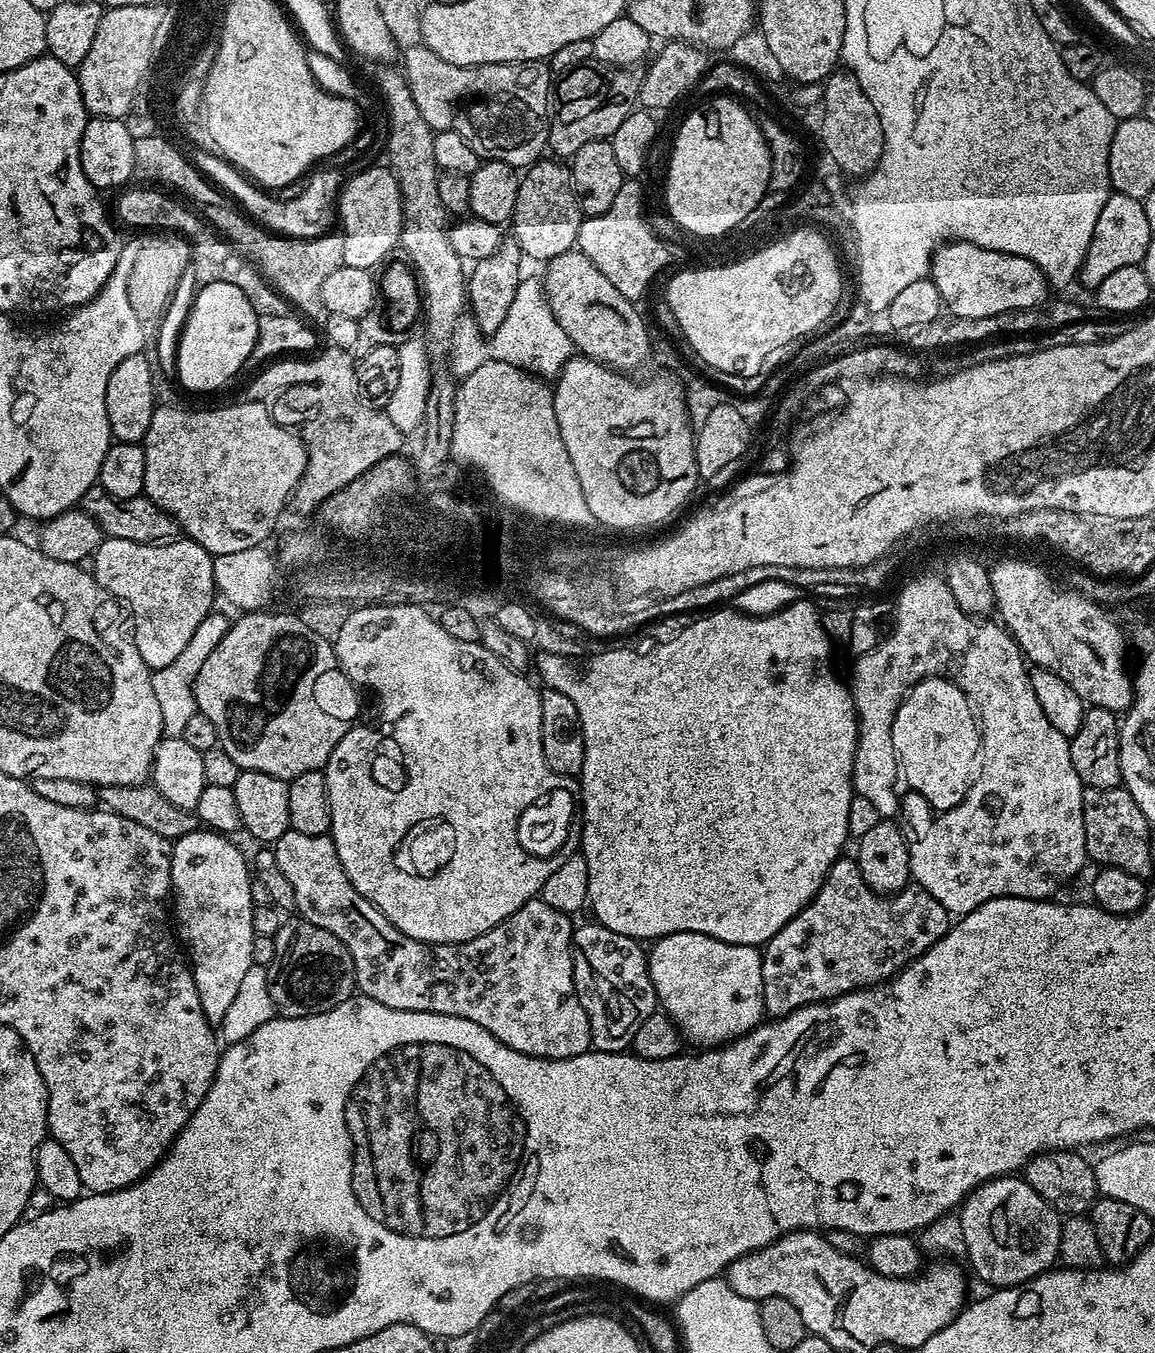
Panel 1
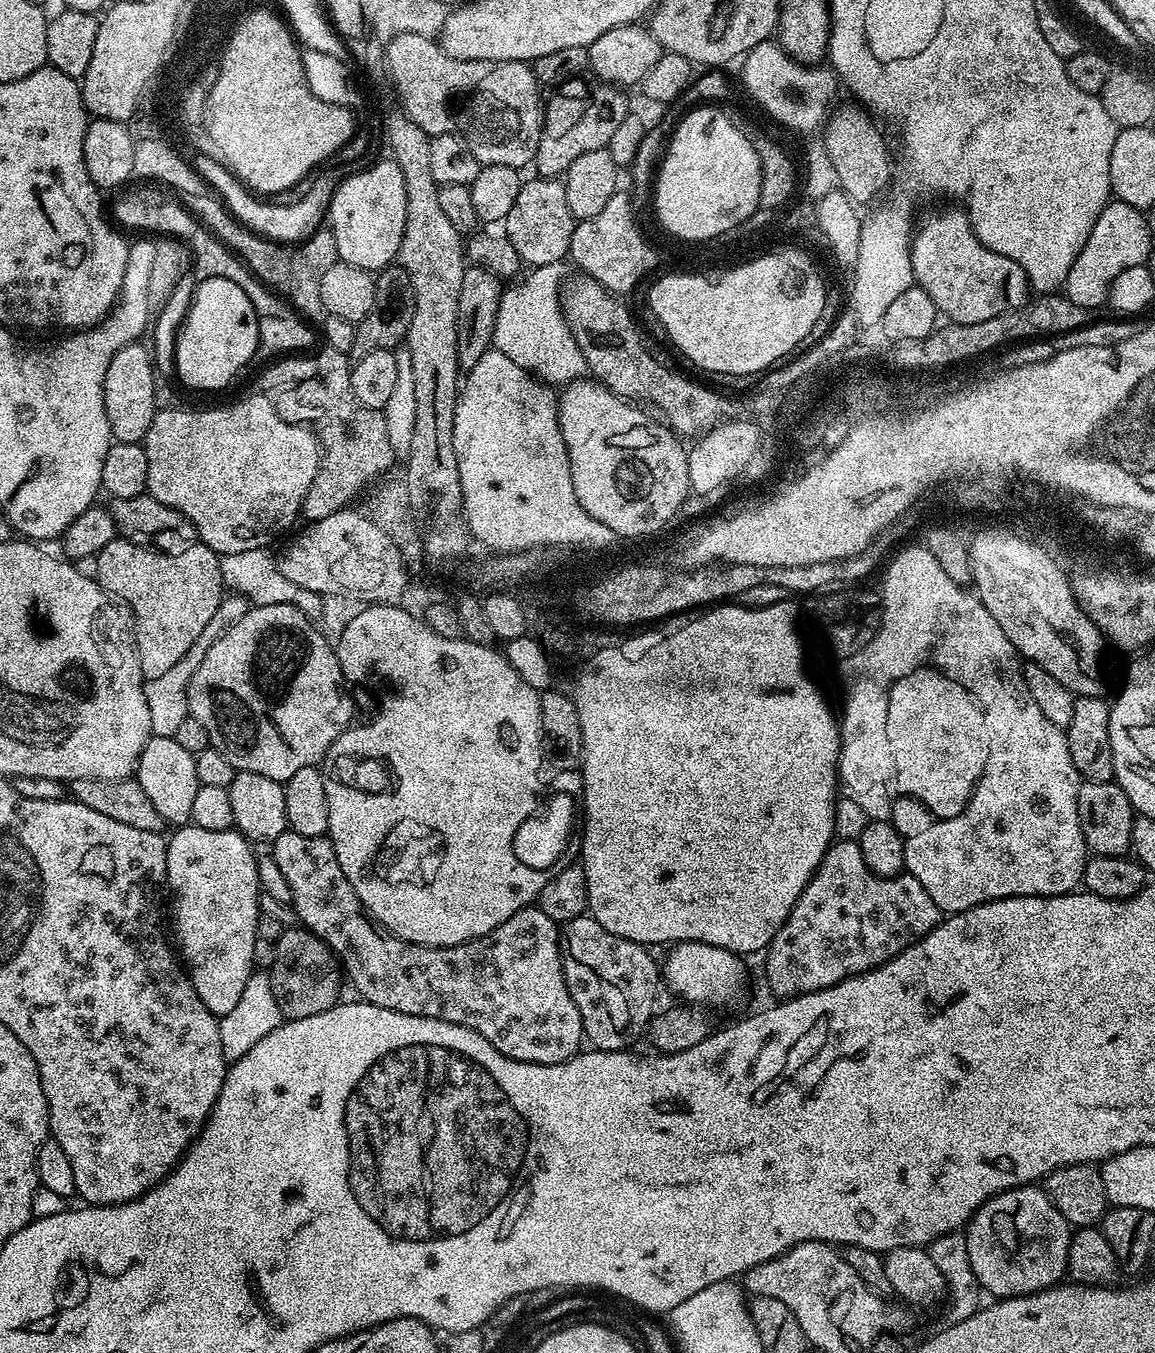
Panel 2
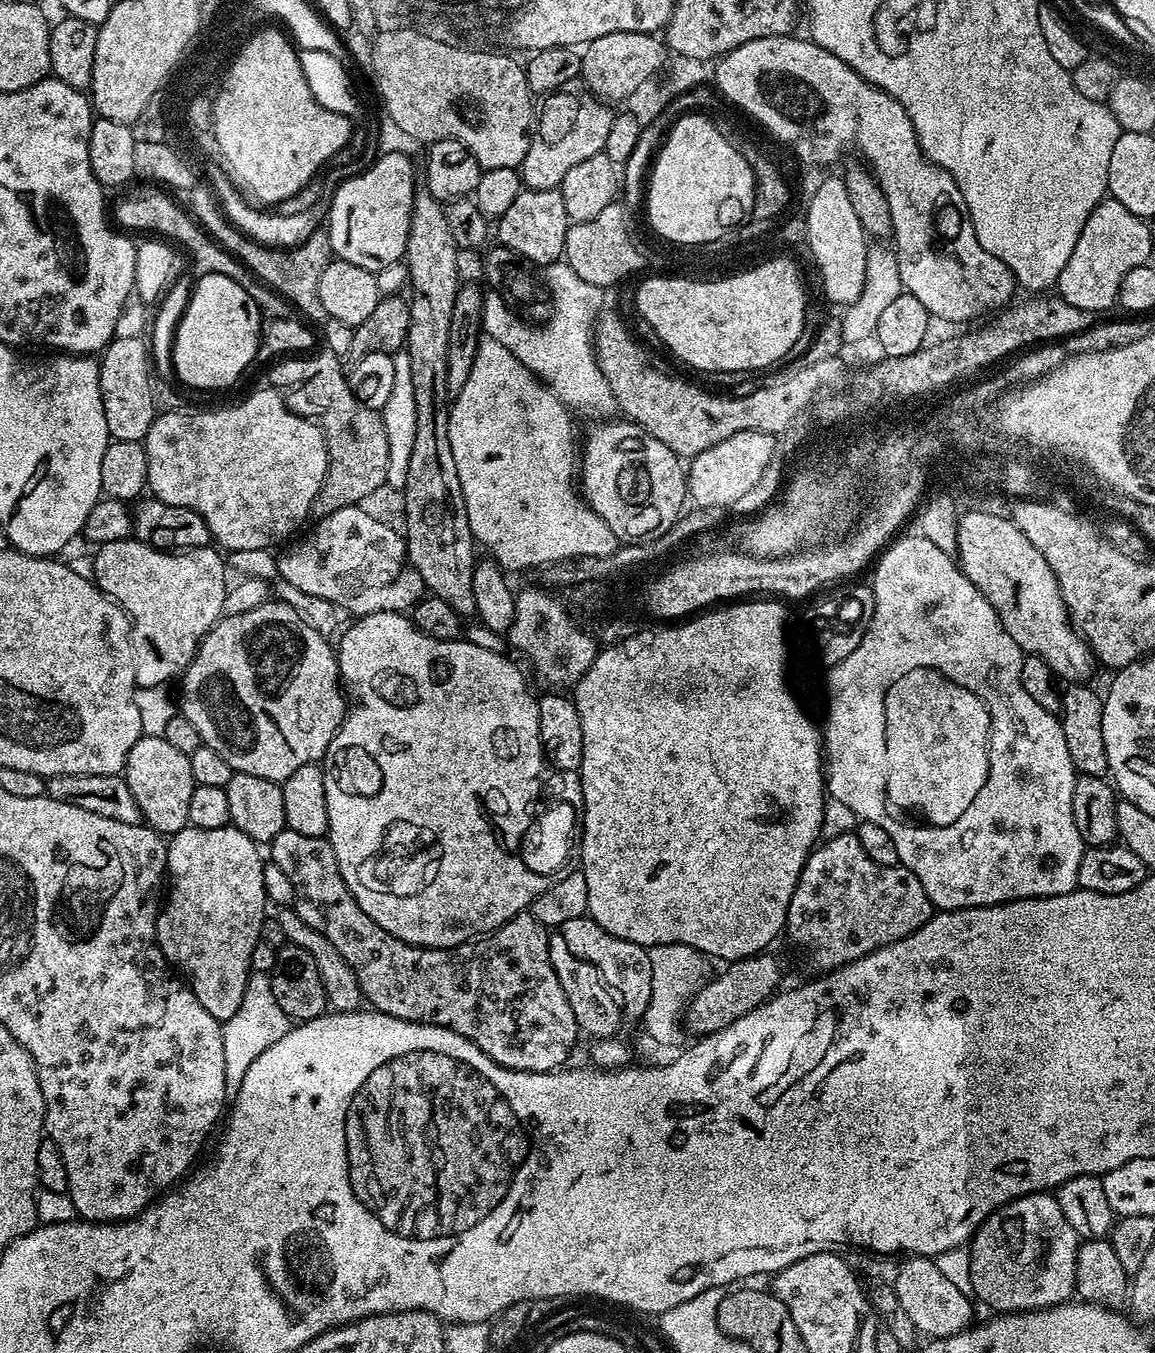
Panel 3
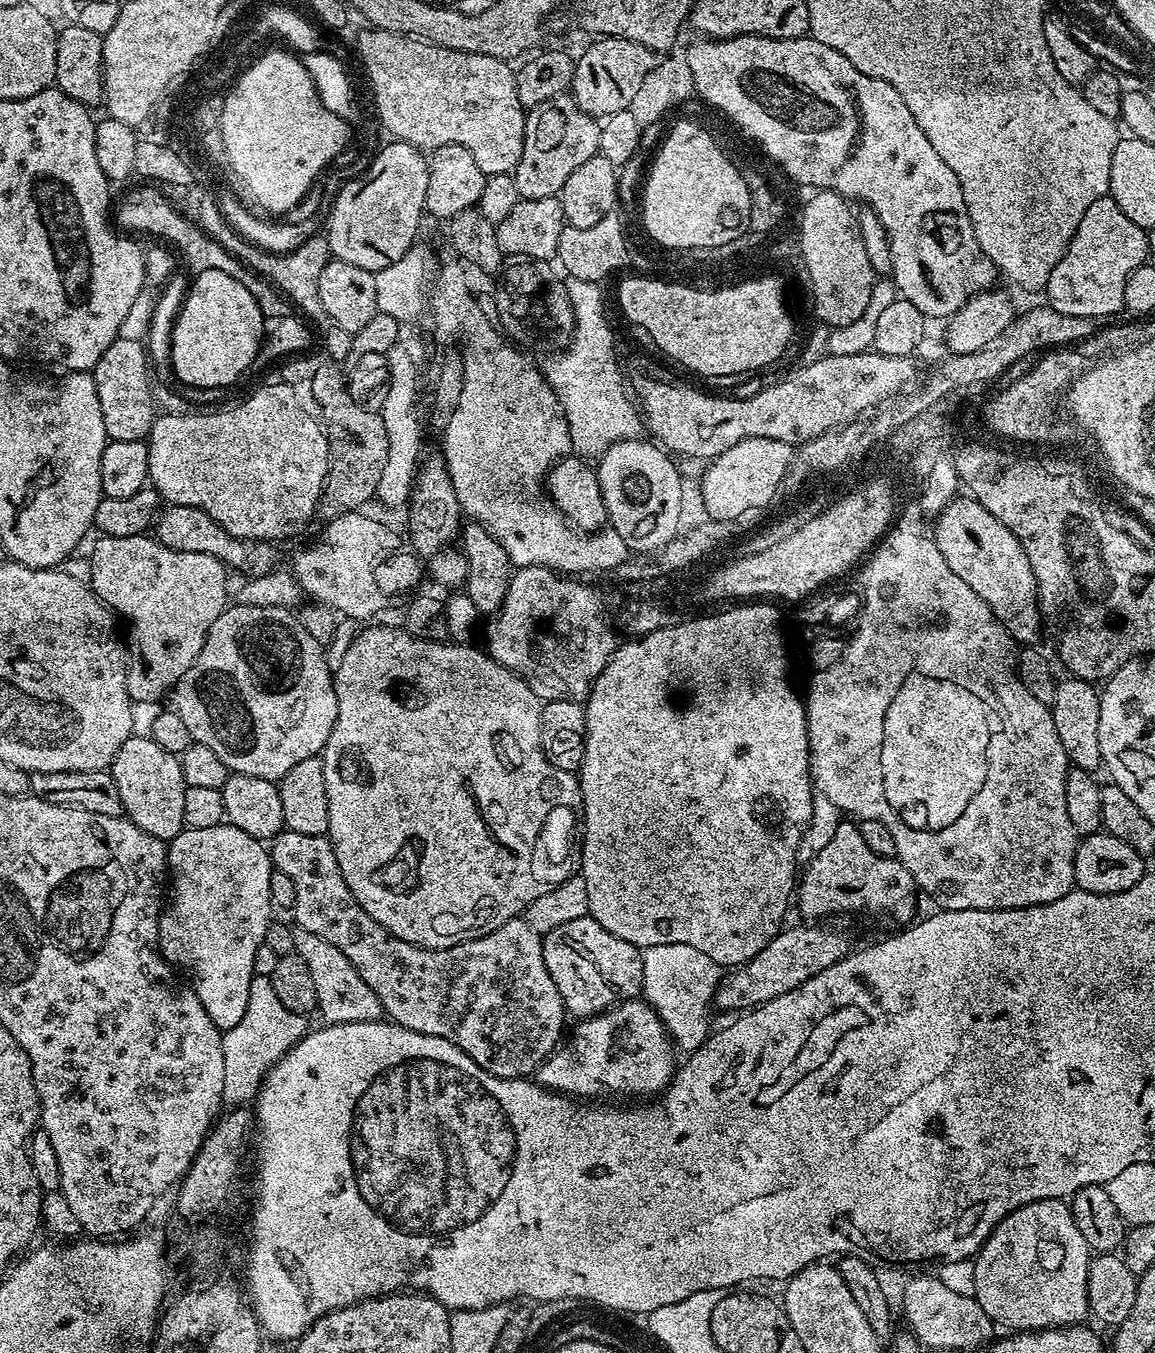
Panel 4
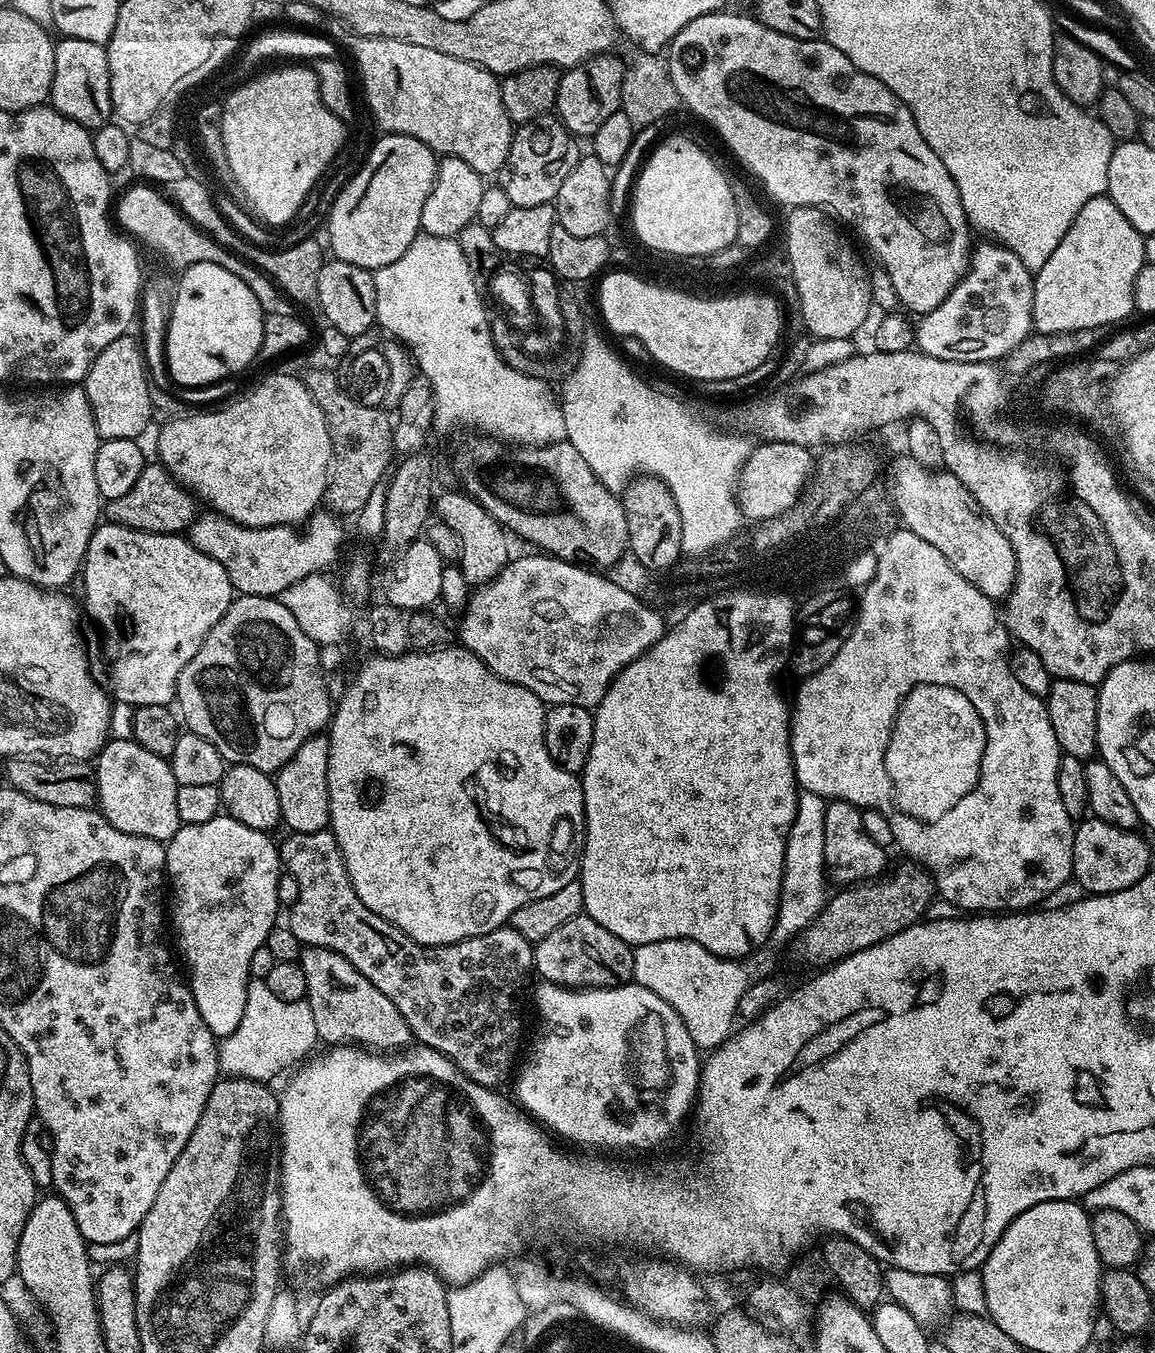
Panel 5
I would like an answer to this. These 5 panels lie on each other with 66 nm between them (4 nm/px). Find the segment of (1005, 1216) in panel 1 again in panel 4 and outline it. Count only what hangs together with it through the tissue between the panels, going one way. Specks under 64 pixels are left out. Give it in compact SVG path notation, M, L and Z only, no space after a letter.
M1039 1200L1030 1202L1002 1218L1002 1222L996 1224L995 1230L985 1238L983 1246L976 1253L972 1264L974 1266L974 1292L978 1306L986 1310L993 1325L1004 1327L1004 1330L1015 1330L1016 1332L1038 1332L1042 1328L1066 1328L1079 1325L1089 1319L1088 1295L1086 1294L1086 1274L1088 1273L1088 1261L1090 1249L1086 1238L1082 1238L1082 1230L1078 1230L1078 1222L1074 1222L1074 1214L1071 1207L1064 1200Z

